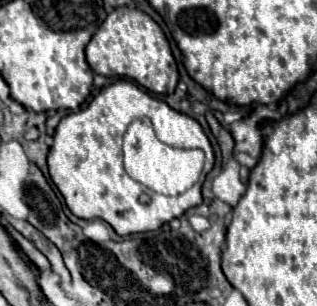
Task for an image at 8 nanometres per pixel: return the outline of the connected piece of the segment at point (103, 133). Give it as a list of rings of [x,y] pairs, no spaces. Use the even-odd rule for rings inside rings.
[[[128,79],[114,81],[112,85],[104,87],[90,101],[88,107],[62,117],[54,133],[54,143],[48,153],[50,177],[58,187],[58,191],[62,193],[68,209],[80,219],[106,221],[122,237],[160,229],[174,217],[182,217],[190,207],[198,207],[202,203],[202,181],[212,167],[214,167],[214,151],[200,123],[190,115],[168,107],[168,103],[152,97],[148,91],[140,89],[136,83]],[[140,117],[148,117],[152,121],[154,131],[162,143],[168,143],[172,147],[202,149],[206,153],[202,177],[186,193],[176,197],[154,193],[152,189],[134,181],[124,171],[122,135],[128,129],[128,125]]]

